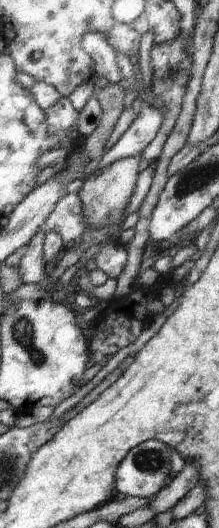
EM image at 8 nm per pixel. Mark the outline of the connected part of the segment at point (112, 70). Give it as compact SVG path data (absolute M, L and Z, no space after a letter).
M94 28L88 30L82 38L81 48L95 62L93 72L98 78L105 78L112 84L120 84L123 74L116 63L115 49L103 34Z

